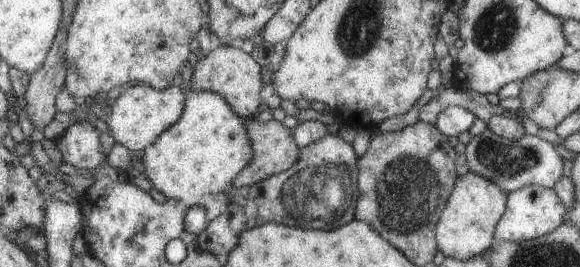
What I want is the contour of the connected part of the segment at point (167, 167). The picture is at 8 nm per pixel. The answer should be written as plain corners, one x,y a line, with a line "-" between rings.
187,63
180,70
181,85
179,88
185,94
185,107
182,115
175,123
161,133
153,143
141,151
143,174
152,183
153,187
159,190
166,199
186,199
194,206
201,207
205,213
209,207
199,205
203,201
203,195
221,193
226,191
235,176
250,163
253,159
253,146
250,144
250,136
245,133
243,121
239,123
239,116
230,108
230,105
219,95
210,91
193,91
190,85
192,69

